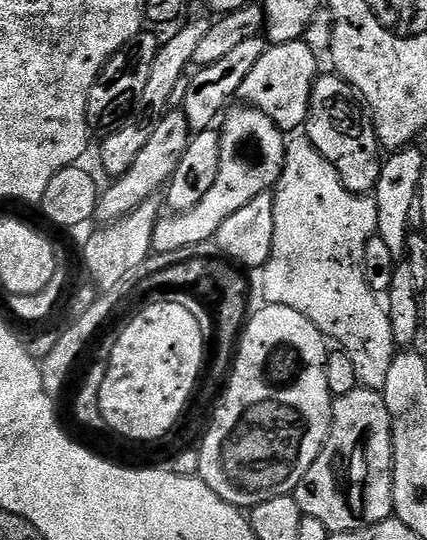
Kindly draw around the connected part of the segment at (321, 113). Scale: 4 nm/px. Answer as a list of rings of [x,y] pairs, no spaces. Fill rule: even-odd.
[[[323,73],[316,78],[305,135],[325,158],[334,163],[341,181],[354,195],[374,192],[385,160],[381,137],[375,132],[375,120],[359,92],[339,75]]]

